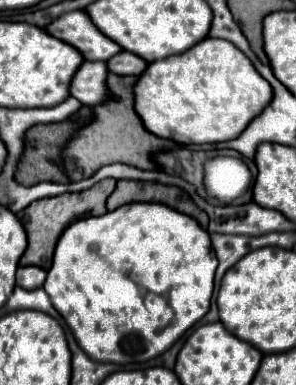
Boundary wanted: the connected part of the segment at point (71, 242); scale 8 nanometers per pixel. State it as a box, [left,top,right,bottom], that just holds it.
[44,203,218,363]

